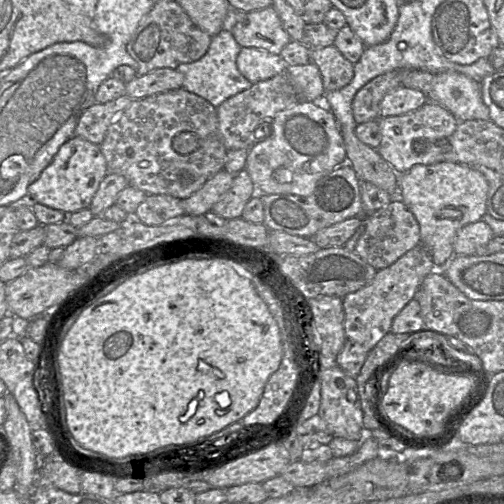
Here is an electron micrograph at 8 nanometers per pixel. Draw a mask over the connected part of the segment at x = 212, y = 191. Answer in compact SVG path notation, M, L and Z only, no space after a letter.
M224 169L215 174L198 191L182 200L185 214L197 217L211 211L230 189L233 179L234 175Z

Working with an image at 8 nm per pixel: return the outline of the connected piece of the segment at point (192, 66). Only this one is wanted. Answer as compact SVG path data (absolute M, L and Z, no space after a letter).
M222 29L211 37L208 50L200 59L178 65L176 69L184 75L182 88L204 98L215 108L228 98L249 89L253 84L239 72L236 65L240 49L241 46L236 42L231 32Z

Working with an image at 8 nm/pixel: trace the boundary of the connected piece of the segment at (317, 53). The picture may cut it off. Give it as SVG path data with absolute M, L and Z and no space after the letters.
M335 45L312 48L311 61L319 68L326 92L344 88L354 77L354 64Z

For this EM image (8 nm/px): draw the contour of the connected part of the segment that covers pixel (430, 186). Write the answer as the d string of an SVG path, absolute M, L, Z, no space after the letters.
M441 161L415 165L398 176L397 197L411 211L420 228L420 241L430 253L437 269L443 268L455 255L454 240L462 227L474 223L487 212L488 182L478 170L469 166Z

